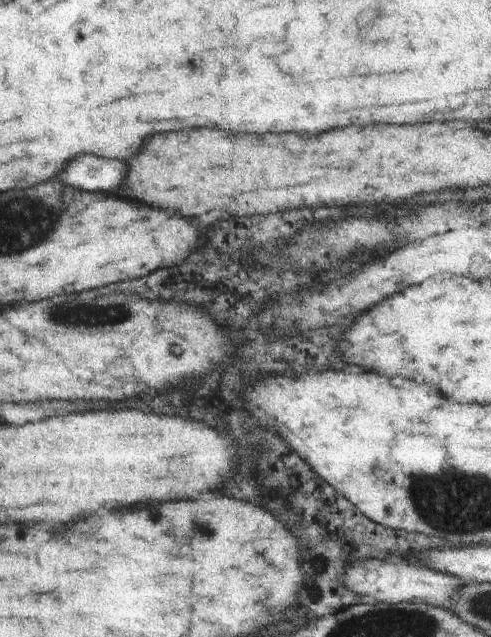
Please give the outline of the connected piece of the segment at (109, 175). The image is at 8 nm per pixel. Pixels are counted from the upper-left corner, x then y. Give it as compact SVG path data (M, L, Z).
M77 156L63 170L63 184L79 188L79 190L99 190L99 192L115 192L127 172L127 164L119 160L105 160L97 156Z

